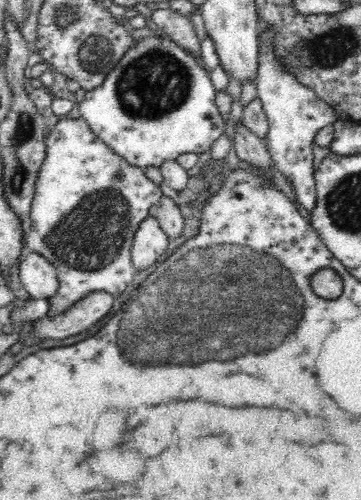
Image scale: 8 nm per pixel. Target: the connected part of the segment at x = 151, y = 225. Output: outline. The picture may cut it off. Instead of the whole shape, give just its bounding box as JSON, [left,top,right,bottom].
[132,217,169,271]

